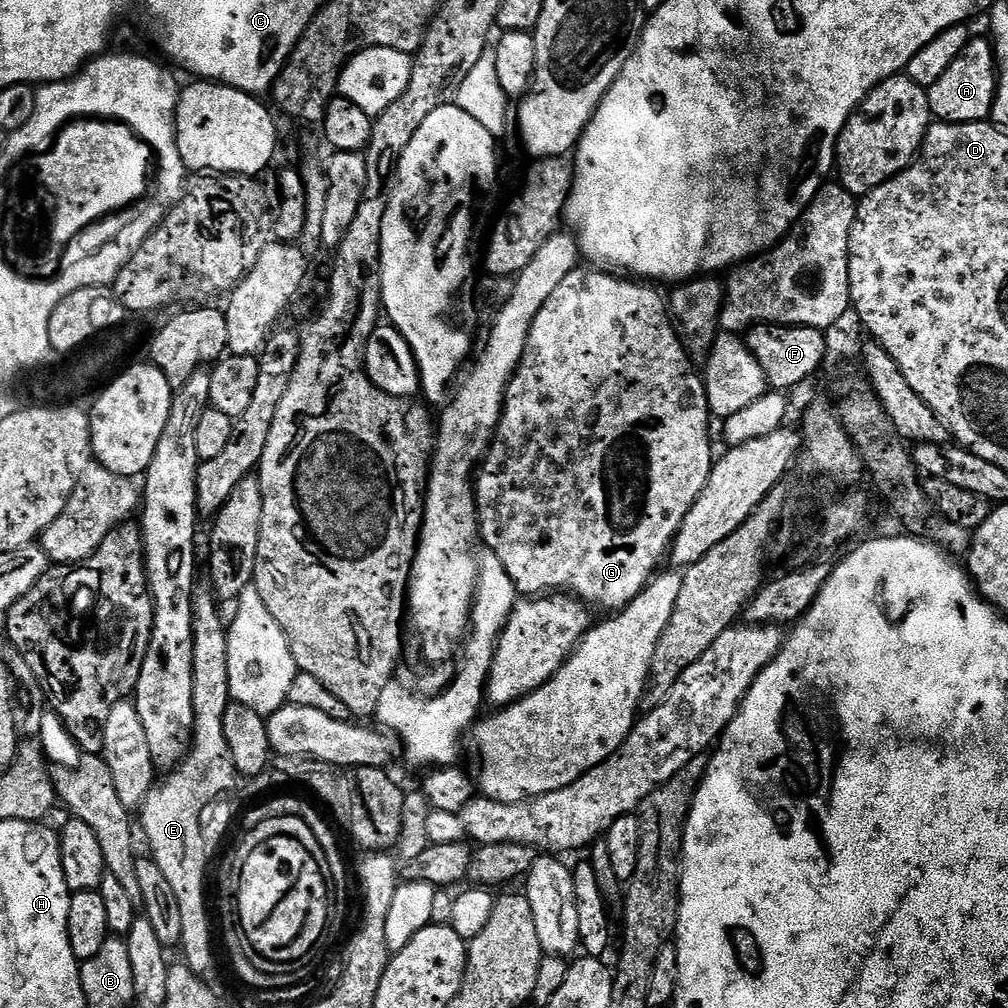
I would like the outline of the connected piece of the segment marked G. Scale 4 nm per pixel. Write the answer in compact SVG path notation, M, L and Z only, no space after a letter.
M596 266L584 267L588 268L573 268L558 286L554 286L554 292L546 298L528 330L524 353L508 381L496 433L492 435L492 443L482 457L474 480L476 518L480 522L479 539L484 540L483 547L506 566L506 574L510 574L521 597L540 598L563 590L593 609L623 610L648 587L657 571L655 568L669 555L672 541L680 533L688 511L696 505L708 485L714 463L712 432L708 429L708 395L701 373L692 369L694 361L676 333L665 297L659 296L651 283L625 278Z

